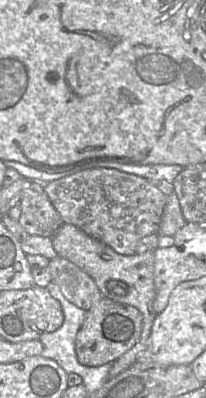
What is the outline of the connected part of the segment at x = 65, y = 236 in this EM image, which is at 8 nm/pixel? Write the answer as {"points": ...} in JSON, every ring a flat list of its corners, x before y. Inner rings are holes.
{"points":[[64,222,51,239,58,256,68,259,90,275,102,297,134,306,143,316,142,331,138,342,115,360,110,367,109,377,114,378,137,362,149,345,152,325,157,315,153,310,153,302,156,296,154,250,149,250,144,254,121,255,103,242,87,235,75,225]]}

